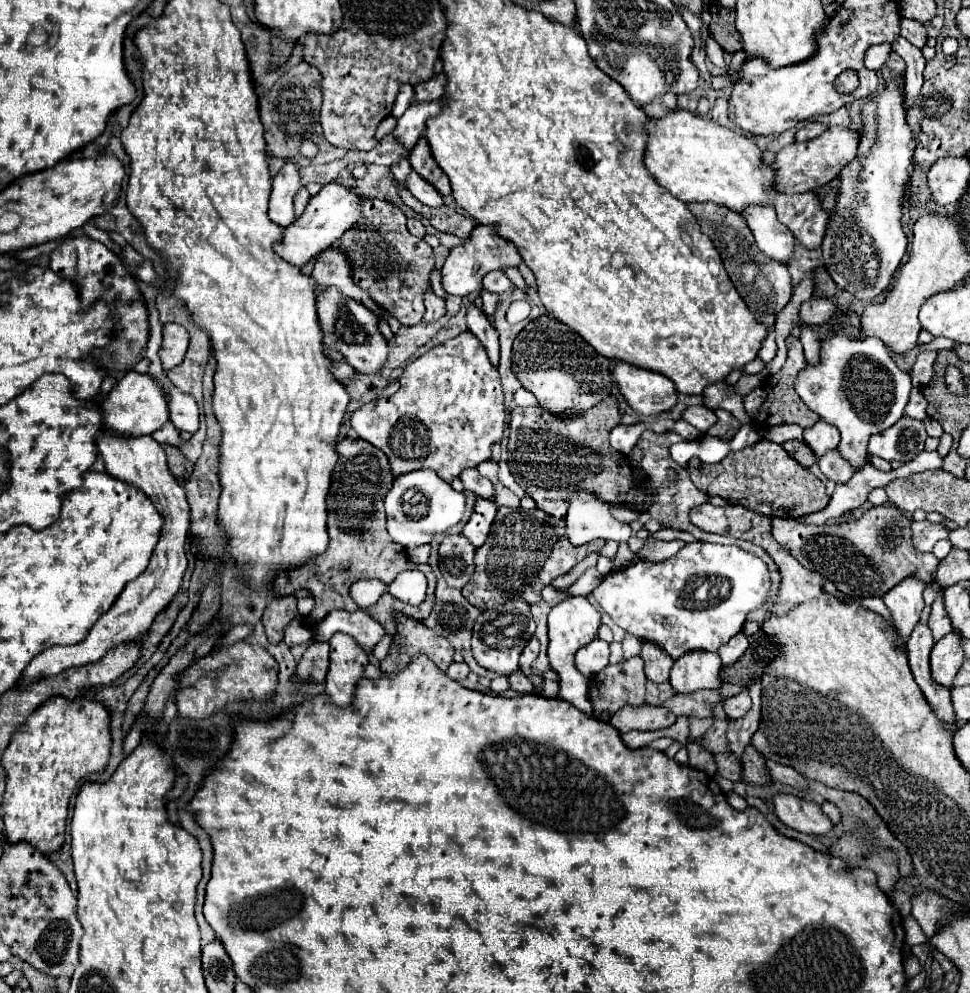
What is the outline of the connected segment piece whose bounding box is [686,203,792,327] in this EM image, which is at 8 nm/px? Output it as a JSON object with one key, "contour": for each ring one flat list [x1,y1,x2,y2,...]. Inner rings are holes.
{"contour":[[686,203,686,207,698,219,700,231,712,239,716,249,720,249,724,269,730,275,740,297,750,307,756,321,772,327,778,311,788,305,790,295,792,295,792,281,790,281,788,267,782,265,780,261,770,261,754,245,754,237,752,237,748,225,744,223,744,219,738,217,738,213,734,213,730,209,722,209,720,205,710,205,710,203]]}

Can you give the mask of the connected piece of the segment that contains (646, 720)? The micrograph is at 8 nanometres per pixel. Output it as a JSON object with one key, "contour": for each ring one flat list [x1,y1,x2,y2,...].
{"contour":[[642,705,642,707,622,707,610,723,620,731,628,733,632,729,638,731,656,731,674,725,676,715,668,711,666,707,654,707,654,705]]}

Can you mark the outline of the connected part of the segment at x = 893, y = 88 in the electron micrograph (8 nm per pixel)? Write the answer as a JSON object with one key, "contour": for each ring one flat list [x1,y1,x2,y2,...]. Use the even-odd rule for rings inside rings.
{"contour":[[892,81,874,99,860,109,862,129,858,153,840,173,840,191,836,207,826,225,822,255,836,285,858,299,874,299,886,291,896,267,906,253,906,235,902,231,904,193,910,181,908,167,914,161,914,133,906,123,904,85]]}

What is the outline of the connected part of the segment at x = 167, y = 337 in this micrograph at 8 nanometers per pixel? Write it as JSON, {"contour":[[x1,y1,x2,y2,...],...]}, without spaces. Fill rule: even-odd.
{"contour":[[178,323,164,325,164,341,160,347,160,359,164,369,172,369,182,363,188,349,188,331]]}

